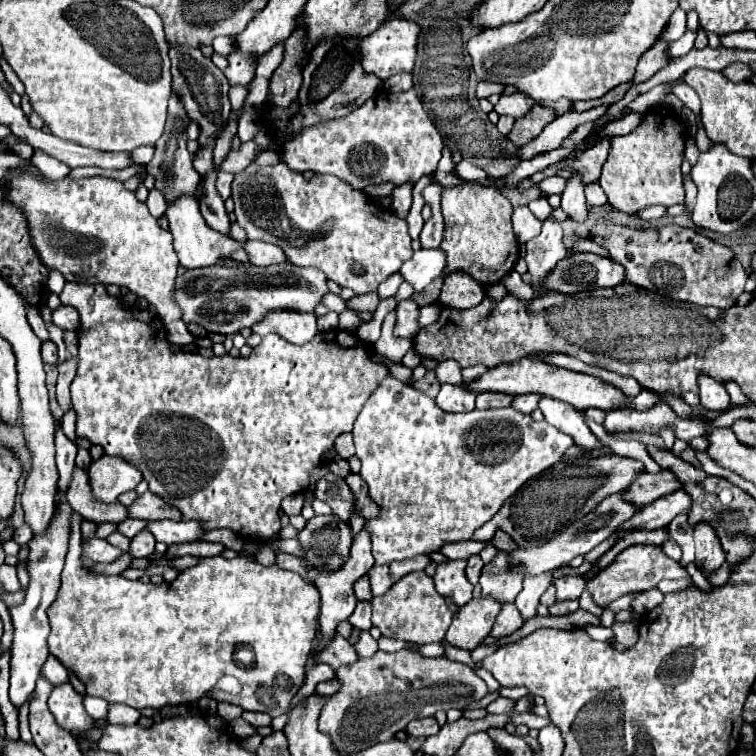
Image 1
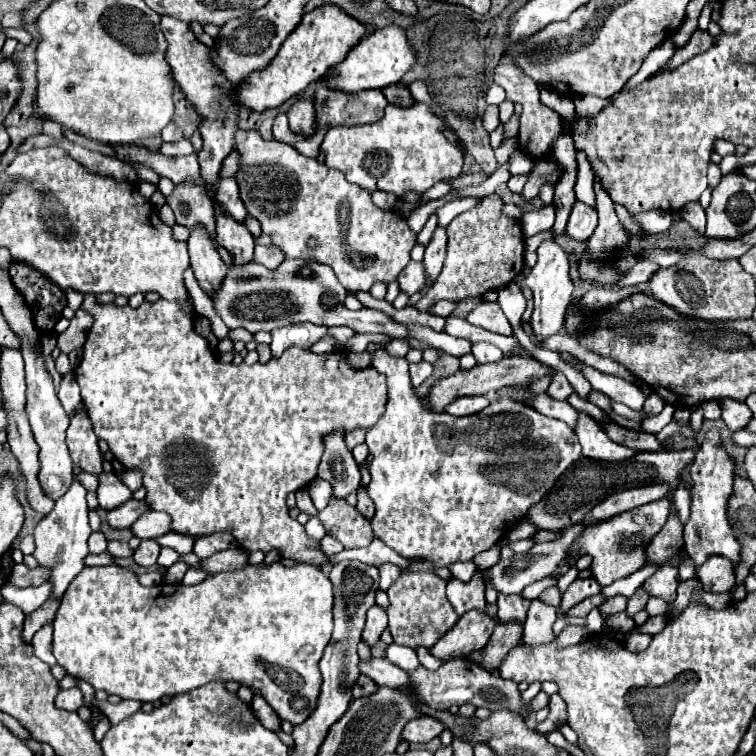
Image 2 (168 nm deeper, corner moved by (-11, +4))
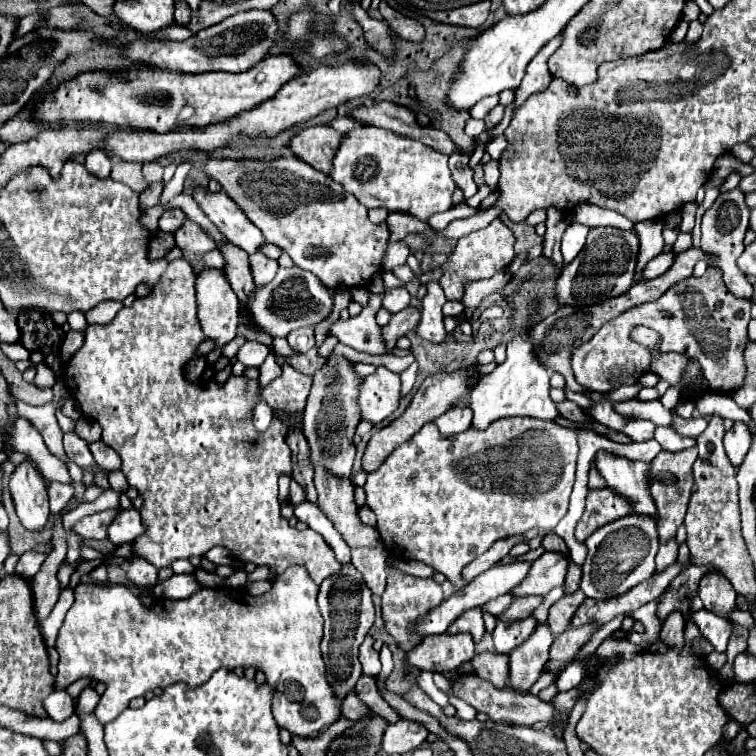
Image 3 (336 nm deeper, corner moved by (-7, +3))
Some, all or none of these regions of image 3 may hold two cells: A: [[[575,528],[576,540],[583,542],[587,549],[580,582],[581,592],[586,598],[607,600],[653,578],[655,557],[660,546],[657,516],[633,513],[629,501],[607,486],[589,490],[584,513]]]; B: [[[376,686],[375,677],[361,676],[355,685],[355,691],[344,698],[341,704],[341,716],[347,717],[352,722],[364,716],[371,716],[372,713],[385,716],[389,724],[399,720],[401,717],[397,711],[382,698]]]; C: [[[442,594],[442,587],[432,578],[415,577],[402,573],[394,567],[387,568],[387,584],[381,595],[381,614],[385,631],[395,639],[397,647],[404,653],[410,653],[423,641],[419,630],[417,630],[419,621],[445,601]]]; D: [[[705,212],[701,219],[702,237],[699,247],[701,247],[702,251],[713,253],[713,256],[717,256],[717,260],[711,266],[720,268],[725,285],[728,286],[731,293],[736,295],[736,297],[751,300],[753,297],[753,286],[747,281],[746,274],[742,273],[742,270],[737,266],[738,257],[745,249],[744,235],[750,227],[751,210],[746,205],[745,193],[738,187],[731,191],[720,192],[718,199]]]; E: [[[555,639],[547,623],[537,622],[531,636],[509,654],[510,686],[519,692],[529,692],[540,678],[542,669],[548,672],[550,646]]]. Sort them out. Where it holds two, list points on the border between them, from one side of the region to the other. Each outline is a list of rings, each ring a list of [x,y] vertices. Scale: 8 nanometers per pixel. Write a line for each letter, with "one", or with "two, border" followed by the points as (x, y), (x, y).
A: two, border (632, 512), (630, 511), (600, 526), (582, 541)
B: two, border (355, 691), (355, 694), (369, 708), (371, 713)
C: one
D: one
E: one

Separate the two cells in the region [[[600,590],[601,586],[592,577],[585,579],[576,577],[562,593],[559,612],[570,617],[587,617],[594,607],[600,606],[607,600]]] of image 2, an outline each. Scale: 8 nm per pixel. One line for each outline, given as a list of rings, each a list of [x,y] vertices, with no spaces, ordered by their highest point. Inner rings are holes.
[[[576,577],[570,586],[562,593],[559,612],[567,614],[571,608],[576,607],[584,600],[601,594],[601,586],[592,577],[585,579]]]
[[[597,594],[597,596],[588,598],[580,604],[576,605],[576,607],[571,608],[571,611],[567,612],[567,615],[570,617],[587,617],[589,612],[592,611],[594,607],[600,606],[600,604],[603,604],[605,600],[607,599],[604,594]]]

